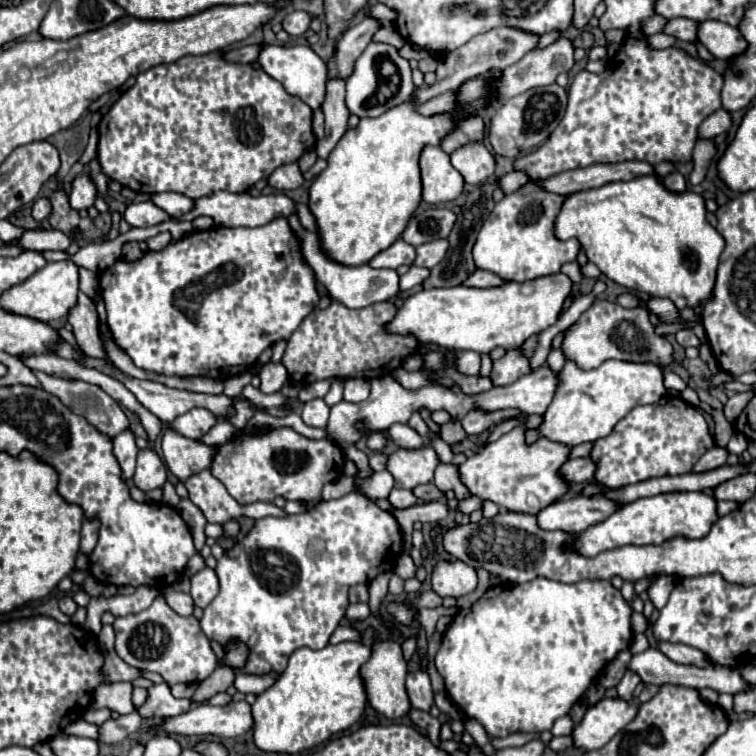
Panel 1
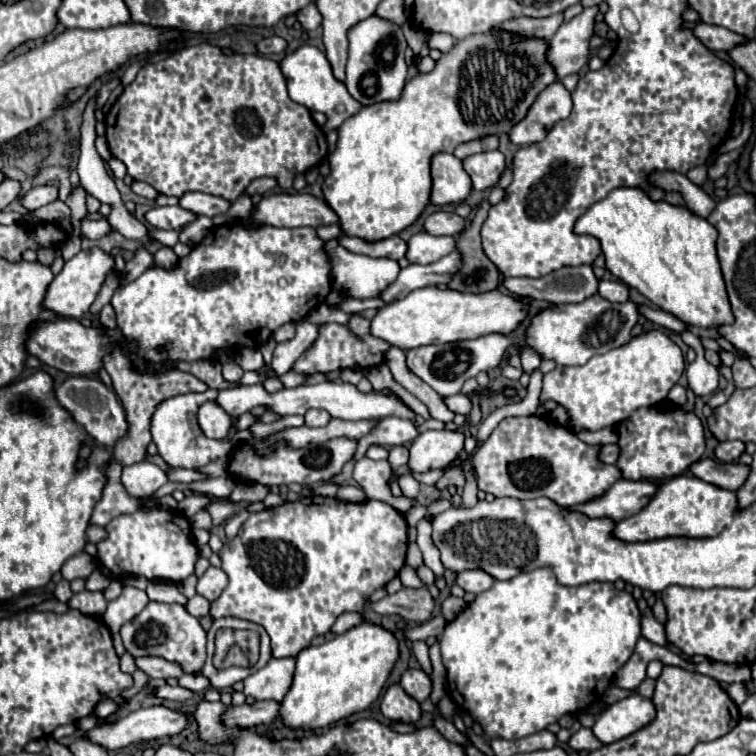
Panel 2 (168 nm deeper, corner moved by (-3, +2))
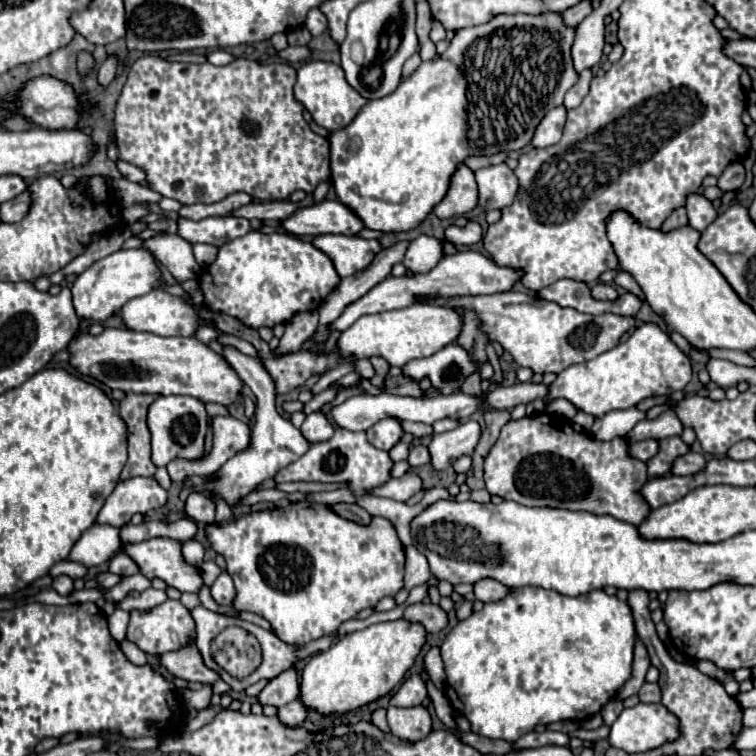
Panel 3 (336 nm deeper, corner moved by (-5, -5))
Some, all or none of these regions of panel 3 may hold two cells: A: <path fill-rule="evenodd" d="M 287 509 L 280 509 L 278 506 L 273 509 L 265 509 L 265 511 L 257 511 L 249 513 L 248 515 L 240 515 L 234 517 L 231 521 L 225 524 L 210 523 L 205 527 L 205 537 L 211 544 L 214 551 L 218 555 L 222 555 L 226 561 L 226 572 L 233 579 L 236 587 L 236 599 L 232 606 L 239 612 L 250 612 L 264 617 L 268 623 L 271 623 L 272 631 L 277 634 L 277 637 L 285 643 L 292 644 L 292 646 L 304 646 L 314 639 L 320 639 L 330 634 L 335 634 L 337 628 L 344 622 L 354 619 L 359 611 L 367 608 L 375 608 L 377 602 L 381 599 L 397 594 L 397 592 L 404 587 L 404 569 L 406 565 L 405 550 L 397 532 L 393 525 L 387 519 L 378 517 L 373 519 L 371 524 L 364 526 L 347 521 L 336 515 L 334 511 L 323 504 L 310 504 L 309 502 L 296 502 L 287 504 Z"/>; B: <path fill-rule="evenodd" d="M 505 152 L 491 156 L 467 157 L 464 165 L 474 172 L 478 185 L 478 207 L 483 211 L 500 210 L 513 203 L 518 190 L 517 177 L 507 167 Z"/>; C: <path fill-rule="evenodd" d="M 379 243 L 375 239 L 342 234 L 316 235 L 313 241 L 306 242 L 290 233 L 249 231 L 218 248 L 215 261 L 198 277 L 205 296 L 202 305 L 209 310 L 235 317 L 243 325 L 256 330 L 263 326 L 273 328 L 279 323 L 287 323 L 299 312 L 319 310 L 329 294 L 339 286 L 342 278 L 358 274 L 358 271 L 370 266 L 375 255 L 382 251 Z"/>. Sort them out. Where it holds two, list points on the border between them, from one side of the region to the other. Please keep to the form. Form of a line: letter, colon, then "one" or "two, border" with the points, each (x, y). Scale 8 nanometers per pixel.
A: one
B: two, border (503, 162), (484, 166), (473, 171)
C: two, border (309, 242), (330, 260), (341, 278)

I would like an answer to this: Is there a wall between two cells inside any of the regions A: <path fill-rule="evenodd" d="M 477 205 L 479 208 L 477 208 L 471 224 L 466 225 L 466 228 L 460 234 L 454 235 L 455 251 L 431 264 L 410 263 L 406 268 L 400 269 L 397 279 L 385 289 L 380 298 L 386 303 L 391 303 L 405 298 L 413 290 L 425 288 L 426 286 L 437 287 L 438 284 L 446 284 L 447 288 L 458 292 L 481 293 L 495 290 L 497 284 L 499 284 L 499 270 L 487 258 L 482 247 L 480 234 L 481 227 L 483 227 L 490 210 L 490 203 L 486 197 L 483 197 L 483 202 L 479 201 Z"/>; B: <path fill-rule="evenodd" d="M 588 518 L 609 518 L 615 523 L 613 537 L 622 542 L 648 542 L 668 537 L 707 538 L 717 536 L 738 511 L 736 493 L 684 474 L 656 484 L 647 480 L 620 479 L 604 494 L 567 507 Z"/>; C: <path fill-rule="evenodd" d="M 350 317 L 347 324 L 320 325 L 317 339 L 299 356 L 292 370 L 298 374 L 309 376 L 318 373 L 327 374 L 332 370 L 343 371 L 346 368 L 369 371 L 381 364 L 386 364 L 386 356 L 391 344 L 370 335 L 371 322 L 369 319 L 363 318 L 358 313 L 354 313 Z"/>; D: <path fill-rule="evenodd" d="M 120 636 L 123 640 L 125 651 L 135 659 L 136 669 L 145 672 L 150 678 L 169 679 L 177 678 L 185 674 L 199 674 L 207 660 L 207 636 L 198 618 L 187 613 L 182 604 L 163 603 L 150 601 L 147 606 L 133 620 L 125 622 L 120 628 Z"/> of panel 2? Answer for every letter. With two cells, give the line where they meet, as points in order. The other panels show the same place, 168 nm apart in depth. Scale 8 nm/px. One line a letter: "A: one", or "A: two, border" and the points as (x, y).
A: two, border (455, 250), (460, 258), (460, 266), (452, 274), (447, 284)
B: two, border (658, 484), (657, 489), (644, 506), (615, 523)
C: one
D: two, border (135, 659), (146, 655), (159, 656), (171, 661), (184, 672)

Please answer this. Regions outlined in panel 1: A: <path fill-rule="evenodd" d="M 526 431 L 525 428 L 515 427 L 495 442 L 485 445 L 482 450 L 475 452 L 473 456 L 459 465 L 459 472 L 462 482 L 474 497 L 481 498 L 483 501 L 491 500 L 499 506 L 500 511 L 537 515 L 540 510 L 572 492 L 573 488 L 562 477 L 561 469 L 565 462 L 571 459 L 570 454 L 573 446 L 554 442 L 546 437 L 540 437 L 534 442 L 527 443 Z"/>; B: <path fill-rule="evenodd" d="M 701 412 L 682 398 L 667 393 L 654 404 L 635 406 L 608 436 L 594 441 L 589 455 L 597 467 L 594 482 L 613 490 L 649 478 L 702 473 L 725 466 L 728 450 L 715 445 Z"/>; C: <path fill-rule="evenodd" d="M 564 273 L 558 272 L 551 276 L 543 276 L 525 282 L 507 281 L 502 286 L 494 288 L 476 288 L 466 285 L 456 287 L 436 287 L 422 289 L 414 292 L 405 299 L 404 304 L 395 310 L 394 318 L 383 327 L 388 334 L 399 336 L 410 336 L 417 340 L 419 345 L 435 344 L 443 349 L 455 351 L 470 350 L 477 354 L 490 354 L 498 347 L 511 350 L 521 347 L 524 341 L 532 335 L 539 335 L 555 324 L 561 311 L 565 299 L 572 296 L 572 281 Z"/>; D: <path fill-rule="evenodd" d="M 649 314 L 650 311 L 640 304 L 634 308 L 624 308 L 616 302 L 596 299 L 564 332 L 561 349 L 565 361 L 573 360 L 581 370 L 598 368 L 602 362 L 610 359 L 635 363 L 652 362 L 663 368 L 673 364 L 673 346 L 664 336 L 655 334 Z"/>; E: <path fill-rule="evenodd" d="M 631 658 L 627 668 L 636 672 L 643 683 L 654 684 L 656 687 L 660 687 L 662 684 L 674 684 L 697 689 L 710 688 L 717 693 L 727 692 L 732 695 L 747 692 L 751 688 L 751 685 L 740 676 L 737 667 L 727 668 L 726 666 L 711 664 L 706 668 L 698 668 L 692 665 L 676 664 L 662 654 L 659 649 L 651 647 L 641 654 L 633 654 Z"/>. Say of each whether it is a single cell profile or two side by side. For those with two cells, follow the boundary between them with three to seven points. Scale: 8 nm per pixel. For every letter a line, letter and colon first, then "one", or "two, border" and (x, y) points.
A: one
B: two, border (714, 446), (693, 465), (693, 471)
C: one
D: one
E: one

